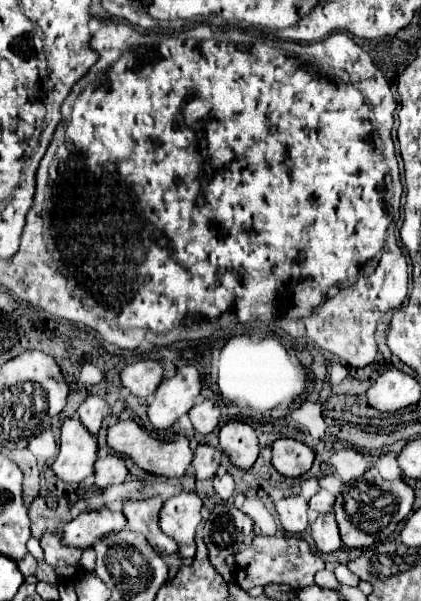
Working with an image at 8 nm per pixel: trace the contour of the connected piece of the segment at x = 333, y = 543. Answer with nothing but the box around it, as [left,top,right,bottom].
[311,514,341,552]

